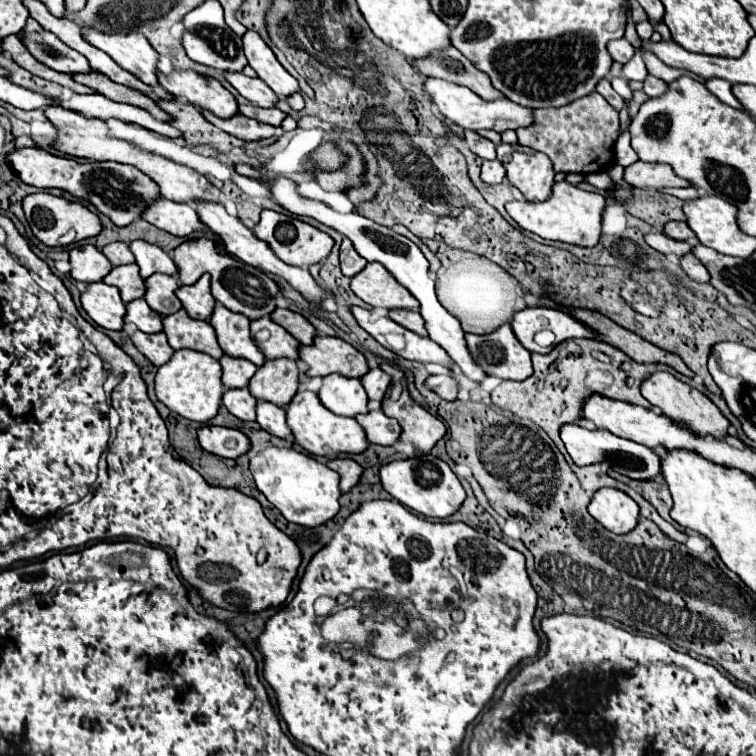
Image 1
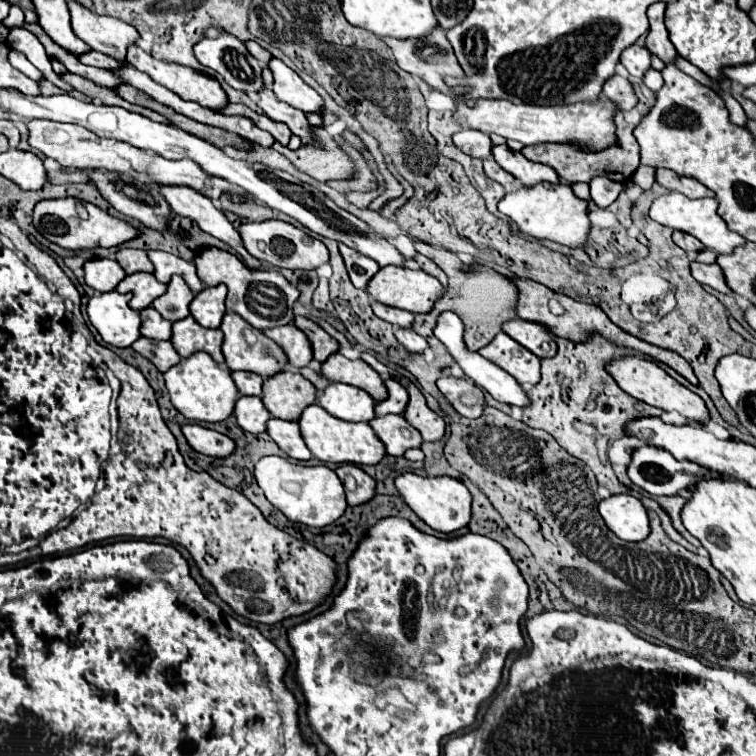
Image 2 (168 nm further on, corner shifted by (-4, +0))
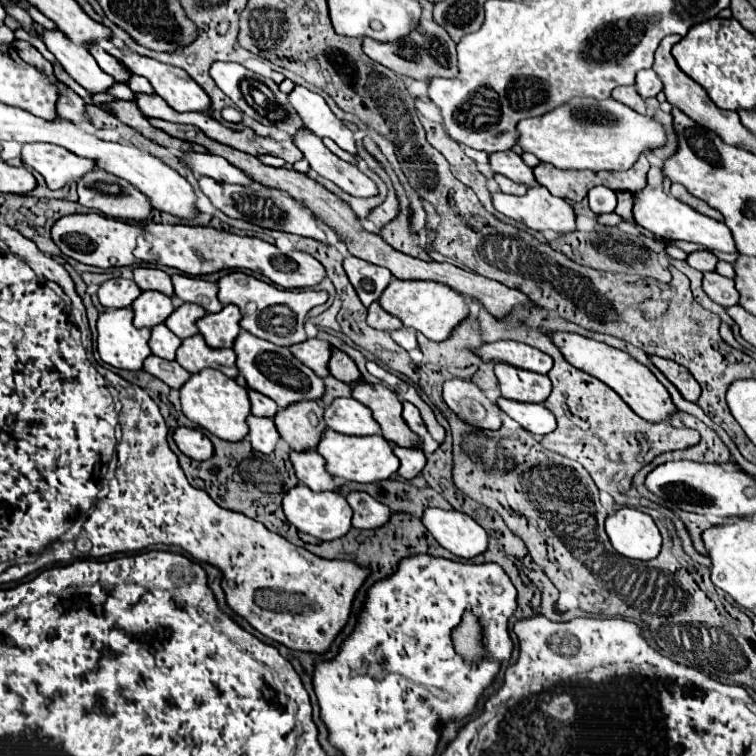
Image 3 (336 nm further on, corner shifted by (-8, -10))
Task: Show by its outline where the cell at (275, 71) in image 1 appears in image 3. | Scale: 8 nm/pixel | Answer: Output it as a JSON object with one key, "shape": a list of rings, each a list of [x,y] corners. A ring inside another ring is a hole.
{"shape":[[[295,87],[289,93],[289,101],[295,107],[295,111],[299,113],[299,117],[303,119],[303,123],[317,135],[317,137],[329,137],[333,139],[341,149],[357,155],[357,143],[353,139],[353,133],[343,125],[343,121],[339,121],[333,111],[329,109],[329,105],[325,103],[325,99],[315,93],[309,91],[305,87]]]}

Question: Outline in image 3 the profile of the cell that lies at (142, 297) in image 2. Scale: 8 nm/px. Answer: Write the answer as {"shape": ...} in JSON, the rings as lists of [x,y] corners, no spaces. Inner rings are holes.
{"shape":[[[145,291],[139,295],[139,299],[135,299],[135,303],[131,305],[131,309],[135,311],[135,319],[133,325],[135,327],[155,327],[159,323],[163,323],[173,311],[173,301],[169,297],[165,297],[159,291]]]}

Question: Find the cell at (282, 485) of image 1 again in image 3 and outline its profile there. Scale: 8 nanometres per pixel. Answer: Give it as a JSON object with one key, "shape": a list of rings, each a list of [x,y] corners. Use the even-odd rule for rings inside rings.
{"shape":[[[297,485],[293,489],[287,489],[283,499],[283,511],[287,519],[303,533],[309,533],[313,537],[319,537],[323,541],[339,539],[351,529],[351,507],[347,499],[339,493],[315,493],[305,485]]]}

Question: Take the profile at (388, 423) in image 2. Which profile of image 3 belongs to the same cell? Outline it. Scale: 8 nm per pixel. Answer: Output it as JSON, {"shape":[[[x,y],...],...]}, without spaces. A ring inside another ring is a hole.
{"shape":[[[393,447],[393,453],[399,457],[399,461],[401,461],[401,467],[399,467],[399,475],[403,477],[403,479],[413,479],[413,477],[417,477],[421,471],[423,471],[423,467],[425,467],[425,463],[427,463],[427,459],[425,459],[425,455],[423,455],[423,451],[421,449],[403,449],[403,447]]]}

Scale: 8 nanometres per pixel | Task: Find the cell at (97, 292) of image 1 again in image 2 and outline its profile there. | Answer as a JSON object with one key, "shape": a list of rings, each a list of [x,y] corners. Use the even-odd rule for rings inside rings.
{"shape":[[[99,293],[87,303],[87,315],[103,341],[115,347],[129,347],[141,337],[141,317],[129,307],[131,293]]]}

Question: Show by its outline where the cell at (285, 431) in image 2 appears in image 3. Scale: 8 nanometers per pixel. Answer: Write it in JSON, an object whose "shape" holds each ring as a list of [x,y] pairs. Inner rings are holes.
{"shape":[[[291,451],[291,463],[295,467],[297,479],[307,485],[311,491],[335,491],[339,487],[335,477],[325,471],[325,459],[317,451],[309,451],[299,455],[299,451]]]}

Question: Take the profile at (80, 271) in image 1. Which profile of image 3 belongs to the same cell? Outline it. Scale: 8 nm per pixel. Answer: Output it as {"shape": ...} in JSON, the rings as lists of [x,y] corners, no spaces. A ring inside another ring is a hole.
{"shape":[[[109,279],[99,289],[99,301],[107,309],[131,307],[131,303],[141,295],[141,289],[131,279]]]}

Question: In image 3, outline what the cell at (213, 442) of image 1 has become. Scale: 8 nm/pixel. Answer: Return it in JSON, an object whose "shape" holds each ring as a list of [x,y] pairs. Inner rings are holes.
{"shape":[[[177,427],[175,433],[173,433],[173,439],[175,439],[179,451],[185,453],[187,457],[191,457],[191,459],[207,461],[213,455],[211,441],[199,429]]]}

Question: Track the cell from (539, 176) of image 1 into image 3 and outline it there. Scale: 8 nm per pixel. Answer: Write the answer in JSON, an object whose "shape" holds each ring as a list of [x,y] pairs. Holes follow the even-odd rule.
{"shape":[[[503,151],[503,153],[491,153],[489,155],[489,165],[495,173],[501,173],[505,177],[509,177],[515,183],[523,183],[523,185],[537,185],[535,177],[533,177],[533,169],[527,167],[521,159],[519,153],[515,151]]]}

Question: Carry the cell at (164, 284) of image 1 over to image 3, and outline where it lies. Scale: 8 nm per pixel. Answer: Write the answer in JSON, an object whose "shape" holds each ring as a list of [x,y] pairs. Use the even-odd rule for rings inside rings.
{"shape":[[[183,303],[179,305],[169,319],[165,321],[165,325],[179,337],[179,339],[187,339],[191,335],[197,335],[197,321],[205,315],[203,307],[199,305],[191,305],[191,303]]]}

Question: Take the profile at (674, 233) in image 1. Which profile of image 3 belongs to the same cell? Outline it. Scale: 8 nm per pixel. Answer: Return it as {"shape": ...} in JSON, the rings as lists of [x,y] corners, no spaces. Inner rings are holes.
{"shape":[[[701,251],[701,253],[691,253],[691,255],[687,257],[687,263],[689,263],[693,269],[701,271],[701,273],[709,273],[709,271],[715,271],[715,267],[717,267],[717,257],[715,257],[713,253]]]}

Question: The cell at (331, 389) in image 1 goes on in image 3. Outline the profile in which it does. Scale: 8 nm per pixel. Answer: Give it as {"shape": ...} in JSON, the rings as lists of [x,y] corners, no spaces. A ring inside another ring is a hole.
{"shape":[[[353,397],[335,399],[325,409],[325,423],[329,429],[343,435],[381,435],[371,409]]]}

